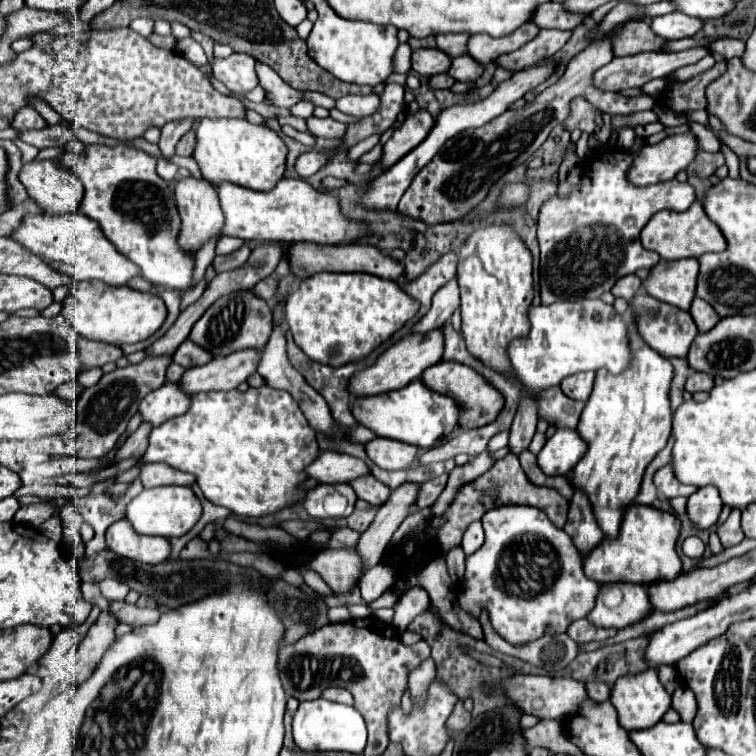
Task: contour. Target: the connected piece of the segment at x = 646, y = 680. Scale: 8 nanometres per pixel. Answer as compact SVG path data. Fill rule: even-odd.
M648 668L648 670L640 672L638 676L622 676L622 680L618 680L618 684L612 686L612 692L614 692L614 696L610 698L610 702L614 704L614 708L618 712L620 726L626 728L628 732L652 728L670 710L670 694L662 686L658 672L654 668Z

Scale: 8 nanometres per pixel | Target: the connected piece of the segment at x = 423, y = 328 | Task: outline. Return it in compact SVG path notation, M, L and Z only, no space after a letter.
M452 280L446 288L440 288L434 298L432 298L432 306L428 310L428 314L424 318L420 318L414 326L412 326L412 334L428 334L432 330L442 328L442 324L446 324L452 316L452 312L460 306L460 296L458 296L458 282Z

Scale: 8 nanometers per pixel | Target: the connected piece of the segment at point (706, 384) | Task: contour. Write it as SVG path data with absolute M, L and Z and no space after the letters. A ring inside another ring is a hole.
M692 370L688 380L686 380L686 390L688 392L696 392L696 390L712 390L714 386L714 378L708 376L706 372L696 372Z

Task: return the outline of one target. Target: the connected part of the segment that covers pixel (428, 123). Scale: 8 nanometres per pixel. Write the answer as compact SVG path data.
M420 108L414 114L408 114L406 120L402 122L402 126L398 130L394 130L394 134L386 140L384 144L384 152L382 158L378 160L378 164L386 170L392 164L396 164L402 156L406 156L412 148L416 148L430 132L430 128L434 126L434 118L428 110Z

